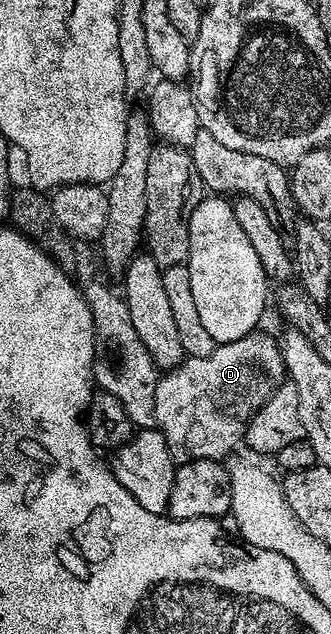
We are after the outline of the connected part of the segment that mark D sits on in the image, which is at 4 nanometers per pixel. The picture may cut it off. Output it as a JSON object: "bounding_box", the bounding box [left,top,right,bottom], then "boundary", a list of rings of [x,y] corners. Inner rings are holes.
{"bounding_box":[154,330,286,462],"boundary":[[[262,330],[250,332],[244,338],[236,338],[236,342],[228,342],[215,346],[212,354],[208,354],[208,358],[196,358],[195,356],[186,356],[181,364],[169,370],[163,371],[156,382],[156,394],[154,395],[154,424],[164,434],[164,442],[168,444],[168,450],[173,454],[175,461],[185,462],[188,460],[217,460],[229,457],[237,444],[243,443],[246,435],[246,423],[256,415],[259,410],[268,402],[268,398],[278,389],[278,385],[283,383],[286,376],[286,365],[282,363],[282,350],[277,339],[274,340],[270,336],[265,336]]]}

